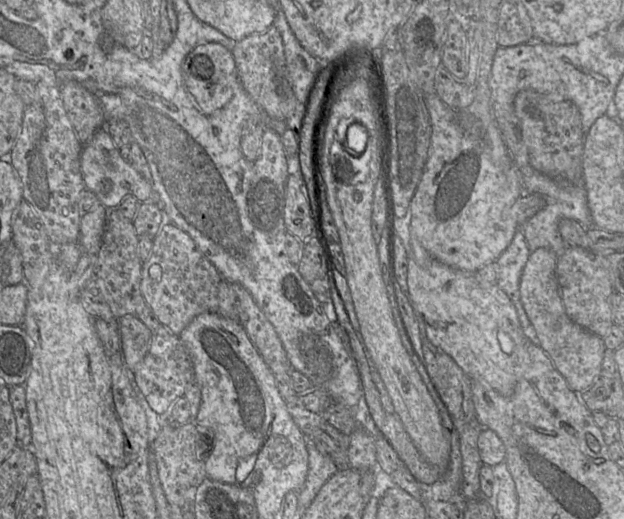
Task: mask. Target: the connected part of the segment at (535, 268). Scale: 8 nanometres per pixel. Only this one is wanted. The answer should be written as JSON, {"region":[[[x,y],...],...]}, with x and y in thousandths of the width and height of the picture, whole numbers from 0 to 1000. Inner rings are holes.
{"region":[[[878,478],[851,484],[833,538],[833,570],[869,674],[925,759],[941,751],[965,717],[966,651],[933,632],[909,607],[891,532],[893,491]]]}

